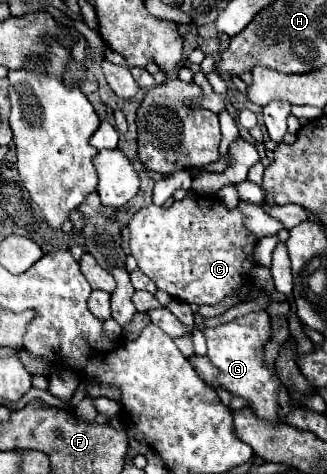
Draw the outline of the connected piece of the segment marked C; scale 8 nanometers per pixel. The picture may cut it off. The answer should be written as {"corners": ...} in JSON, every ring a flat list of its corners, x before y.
{"corners":[[189,192,181,202,171,208,147,206,135,212,129,222,131,232,131,256,157,284,177,300,187,304,217,304,227,296,233,296,245,276,253,270,253,248,257,238,243,226,243,214,239,208,227,210,221,202,213,202,211,196,199,196]]}

